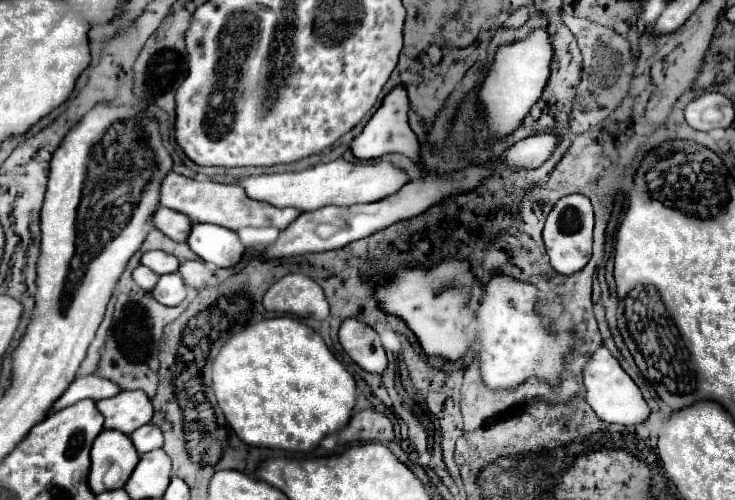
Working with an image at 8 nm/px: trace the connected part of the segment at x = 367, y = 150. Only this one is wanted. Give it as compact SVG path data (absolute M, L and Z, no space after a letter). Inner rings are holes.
M395 86L381 102L381 106L377 108L377 112L371 116L371 120L365 124L363 132L351 142L351 150L357 158L365 158L365 160L371 160L371 158L379 158L379 156L385 156L385 154L391 154L391 152L397 152L397 154L403 154L407 156L411 162L415 162L417 166L423 166L421 164L421 142L417 140L415 132L409 128L407 124L407 110L409 110L409 98L407 98L407 90L405 86Z

